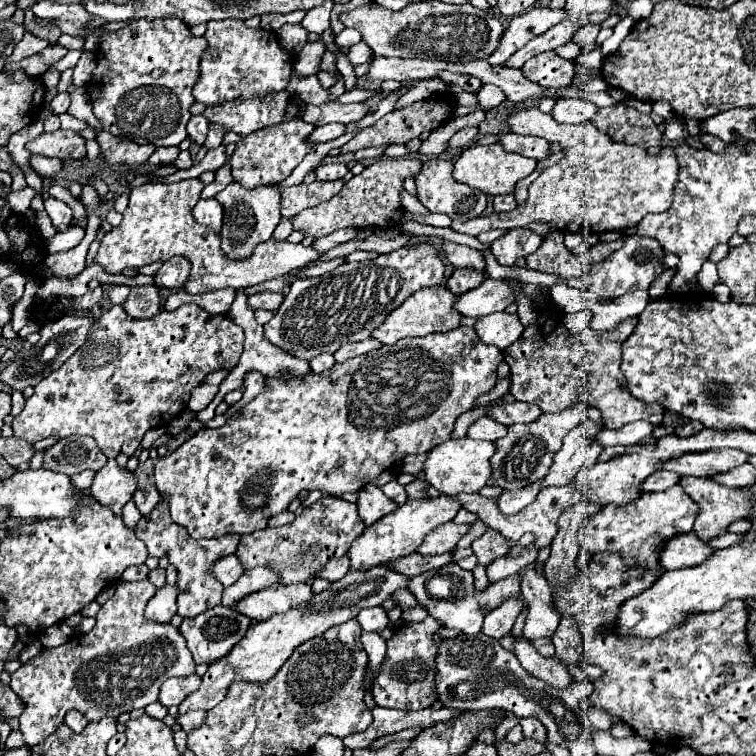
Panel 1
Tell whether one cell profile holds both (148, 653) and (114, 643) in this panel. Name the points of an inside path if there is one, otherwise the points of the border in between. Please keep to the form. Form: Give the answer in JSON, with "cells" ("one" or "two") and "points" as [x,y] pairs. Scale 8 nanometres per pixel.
{"cells":"one","points":[[140,653]]}

